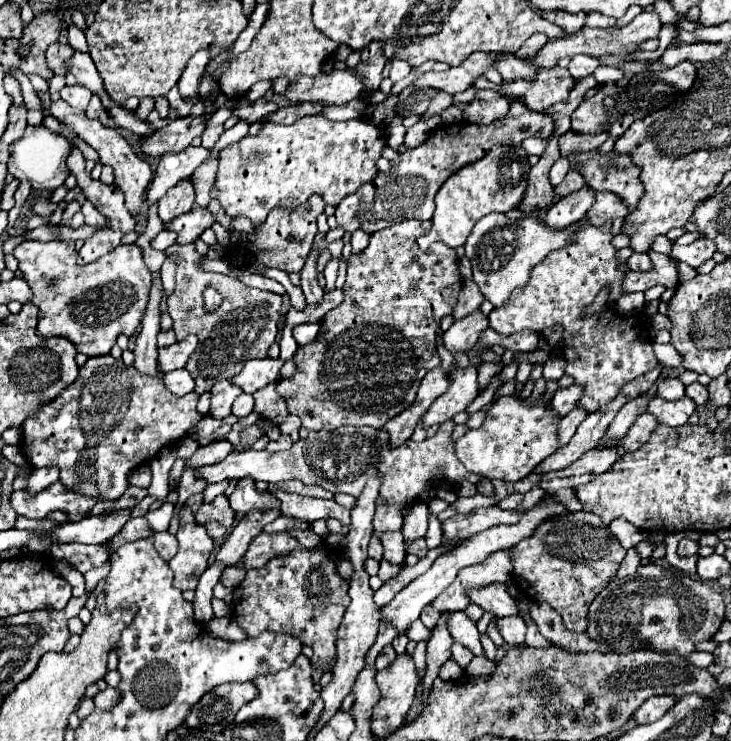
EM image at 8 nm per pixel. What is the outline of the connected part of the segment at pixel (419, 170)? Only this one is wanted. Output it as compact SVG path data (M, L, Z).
M511 101L509 111L503 117L497 117L491 125L473 125L465 121L461 125L439 125L427 135L425 143L421 143L415 149L407 149L397 159L393 159L389 171L379 171L373 181L361 185L361 189L345 197L335 211L337 223L349 233L353 233L355 229L363 229L371 235L403 219L427 221L433 217L435 211L435 193L463 165L487 155L493 145L521 145L527 137L547 139L551 133L553 119L549 115L527 109L519 101Z

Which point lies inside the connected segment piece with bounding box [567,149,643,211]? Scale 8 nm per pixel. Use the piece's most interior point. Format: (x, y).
(616, 172)

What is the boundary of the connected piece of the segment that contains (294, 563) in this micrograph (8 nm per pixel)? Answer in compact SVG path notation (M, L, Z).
M321 543L313 549L295 549L287 555L269 559L261 569L247 571L245 579L233 591L233 617L239 627L257 637L263 631L297 637L313 649L313 669L335 665L337 629L349 605L349 581L337 573L337 549Z

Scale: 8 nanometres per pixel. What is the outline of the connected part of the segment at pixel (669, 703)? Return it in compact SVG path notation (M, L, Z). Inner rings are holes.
M669 695L651 697L649 701L645 701L645 705L641 705L641 709L637 709L633 719L639 723L653 723L653 721L661 719L675 705L675 701L677 701L677 697L669 697Z

